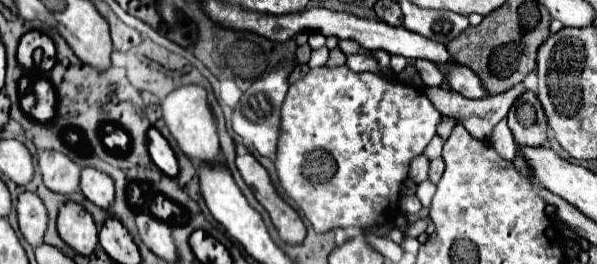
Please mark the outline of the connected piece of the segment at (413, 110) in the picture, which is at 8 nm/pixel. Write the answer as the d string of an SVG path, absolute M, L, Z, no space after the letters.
M345 65L335 67L335 69L315 67L301 81L297 81L295 85L289 87L289 93L287 93L283 109L281 109L281 135L279 135L277 159L275 159L275 167L277 167L281 187L303 209L305 217L311 221L311 225L315 227L317 233L325 233L325 231L331 231L335 227L361 227L361 229L365 229L365 227L371 227L371 225L383 225L391 217L395 217L395 213L399 209L399 189L401 189L401 183L407 179L409 163L411 163L413 157L421 155L425 151L425 147L429 145L429 141L437 135L439 119L441 119L441 113L415 87L383 79L377 73L355 73L355 71L347 69Z

